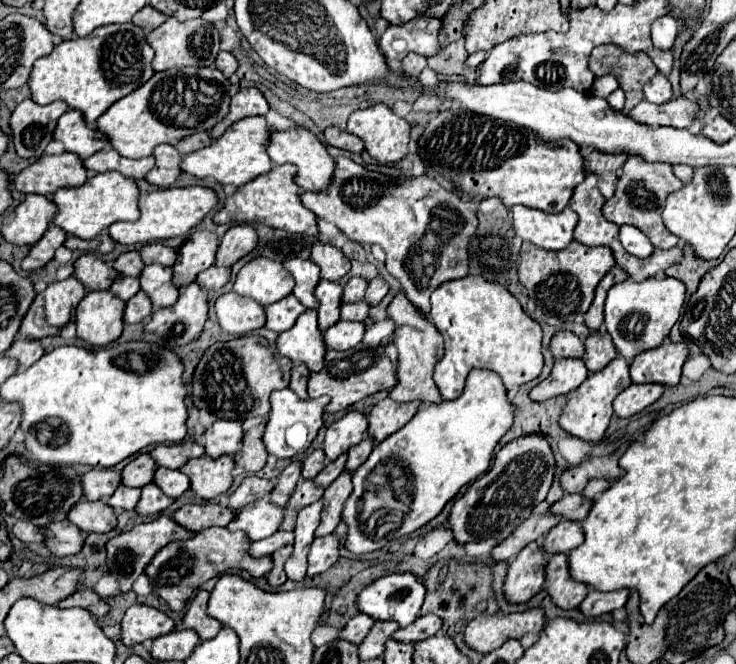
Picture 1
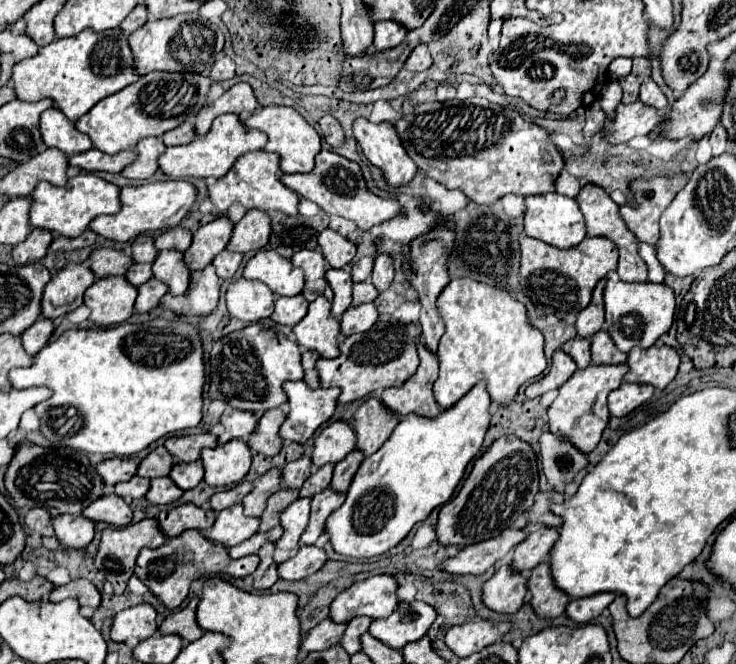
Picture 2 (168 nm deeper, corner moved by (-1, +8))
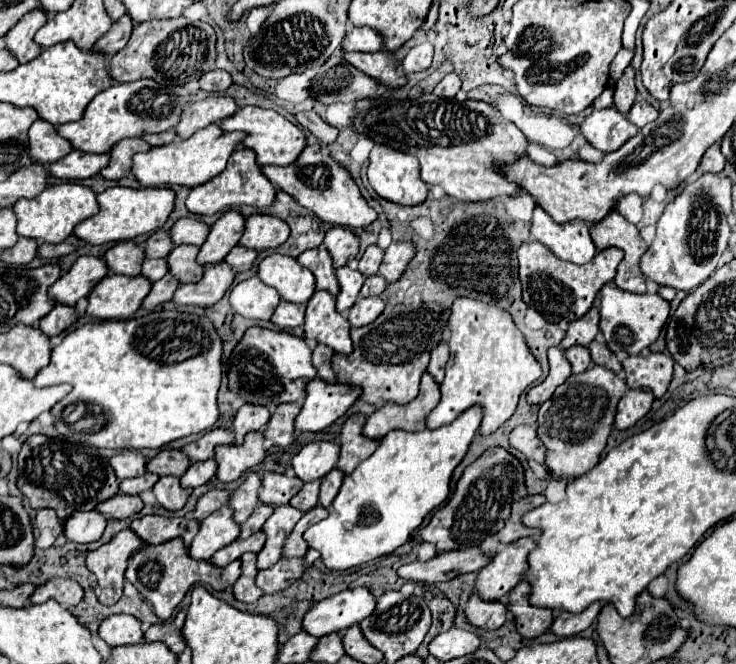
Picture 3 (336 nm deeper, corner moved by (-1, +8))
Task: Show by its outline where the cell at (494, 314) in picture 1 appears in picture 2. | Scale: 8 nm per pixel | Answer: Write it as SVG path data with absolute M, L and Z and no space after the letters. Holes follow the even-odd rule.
M459 278L445 286L437 308L445 322L445 334L437 352L441 370L433 384L433 394L441 410L451 408L481 380L487 380L491 400L507 406L521 384L537 378L545 370L543 336L529 324L525 306L515 302L509 292L471 278Z

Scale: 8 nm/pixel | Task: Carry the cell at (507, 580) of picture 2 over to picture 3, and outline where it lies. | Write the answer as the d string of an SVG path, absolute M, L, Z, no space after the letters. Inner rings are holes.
M471 594L465 614L467 620L477 626L477 628L485 628L485 630L495 630L499 626L505 624L507 620L507 604L501 600L481 600L477 594Z

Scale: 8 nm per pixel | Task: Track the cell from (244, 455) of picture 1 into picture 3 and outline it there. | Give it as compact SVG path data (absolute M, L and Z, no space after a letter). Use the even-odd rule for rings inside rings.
M301 402L295 404L281 404L273 412L263 436L273 446L289 446L295 440L295 428L293 420L301 410Z

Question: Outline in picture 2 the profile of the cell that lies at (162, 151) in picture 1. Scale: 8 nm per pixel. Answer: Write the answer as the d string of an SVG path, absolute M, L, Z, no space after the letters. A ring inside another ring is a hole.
M143 138L141 142L137 142L137 146L133 150L135 150L137 158L129 166L125 166L121 176L135 178L135 180L155 176L159 170L157 158L165 152L165 144L161 142L161 138Z

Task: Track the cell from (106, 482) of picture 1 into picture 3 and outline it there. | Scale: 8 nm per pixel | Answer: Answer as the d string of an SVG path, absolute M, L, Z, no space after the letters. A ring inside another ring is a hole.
M131 450L119 452L109 460L109 464L113 466L119 480L135 478L135 476L145 474L145 462L147 462L145 456L141 456L139 452L131 452Z

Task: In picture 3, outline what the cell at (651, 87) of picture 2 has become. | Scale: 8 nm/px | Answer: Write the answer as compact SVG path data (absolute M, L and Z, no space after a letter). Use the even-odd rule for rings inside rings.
M639 98L639 100L633 104L633 108L629 110L629 118L633 118L633 122L635 122L639 128L643 128L645 124L653 122L657 116L659 116L659 110L653 108L653 106L651 106L647 100L643 100L643 98Z

